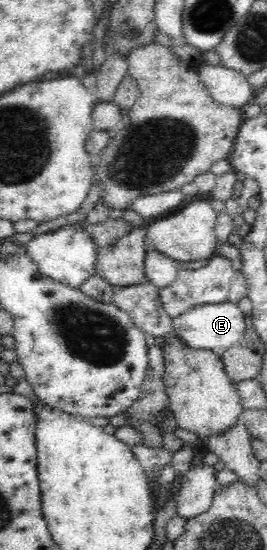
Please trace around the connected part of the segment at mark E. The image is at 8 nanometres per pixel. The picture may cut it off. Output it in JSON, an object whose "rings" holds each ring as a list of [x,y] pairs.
{"rings":[[[228,300],[212,304],[193,306],[173,318],[173,334],[178,335],[186,345],[195,349],[206,349],[216,353],[219,357],[231,346],[238,344],[245,332],[245,315],[237,303]]]}

